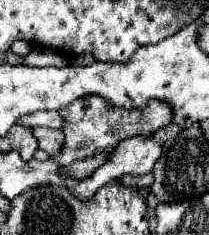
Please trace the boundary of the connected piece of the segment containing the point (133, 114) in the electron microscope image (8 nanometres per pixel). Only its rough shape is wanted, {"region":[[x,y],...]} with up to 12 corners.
{"region":[[84,96],[60,110],[70,166],[172,122],[164,100],[114,108]]}

